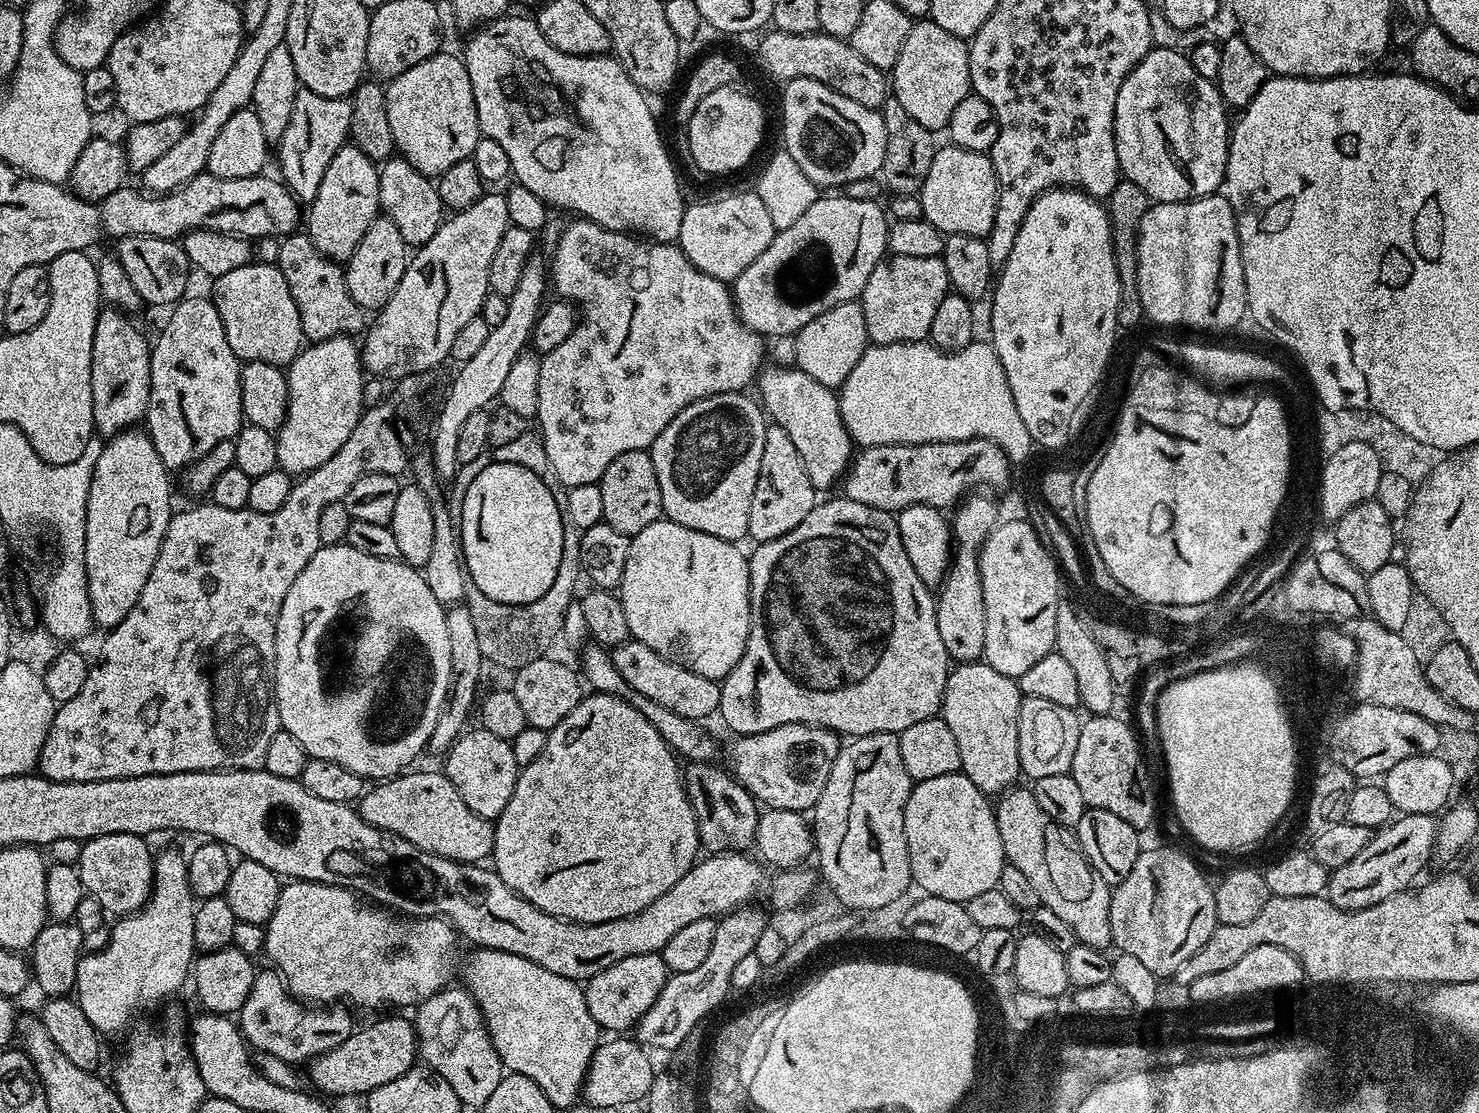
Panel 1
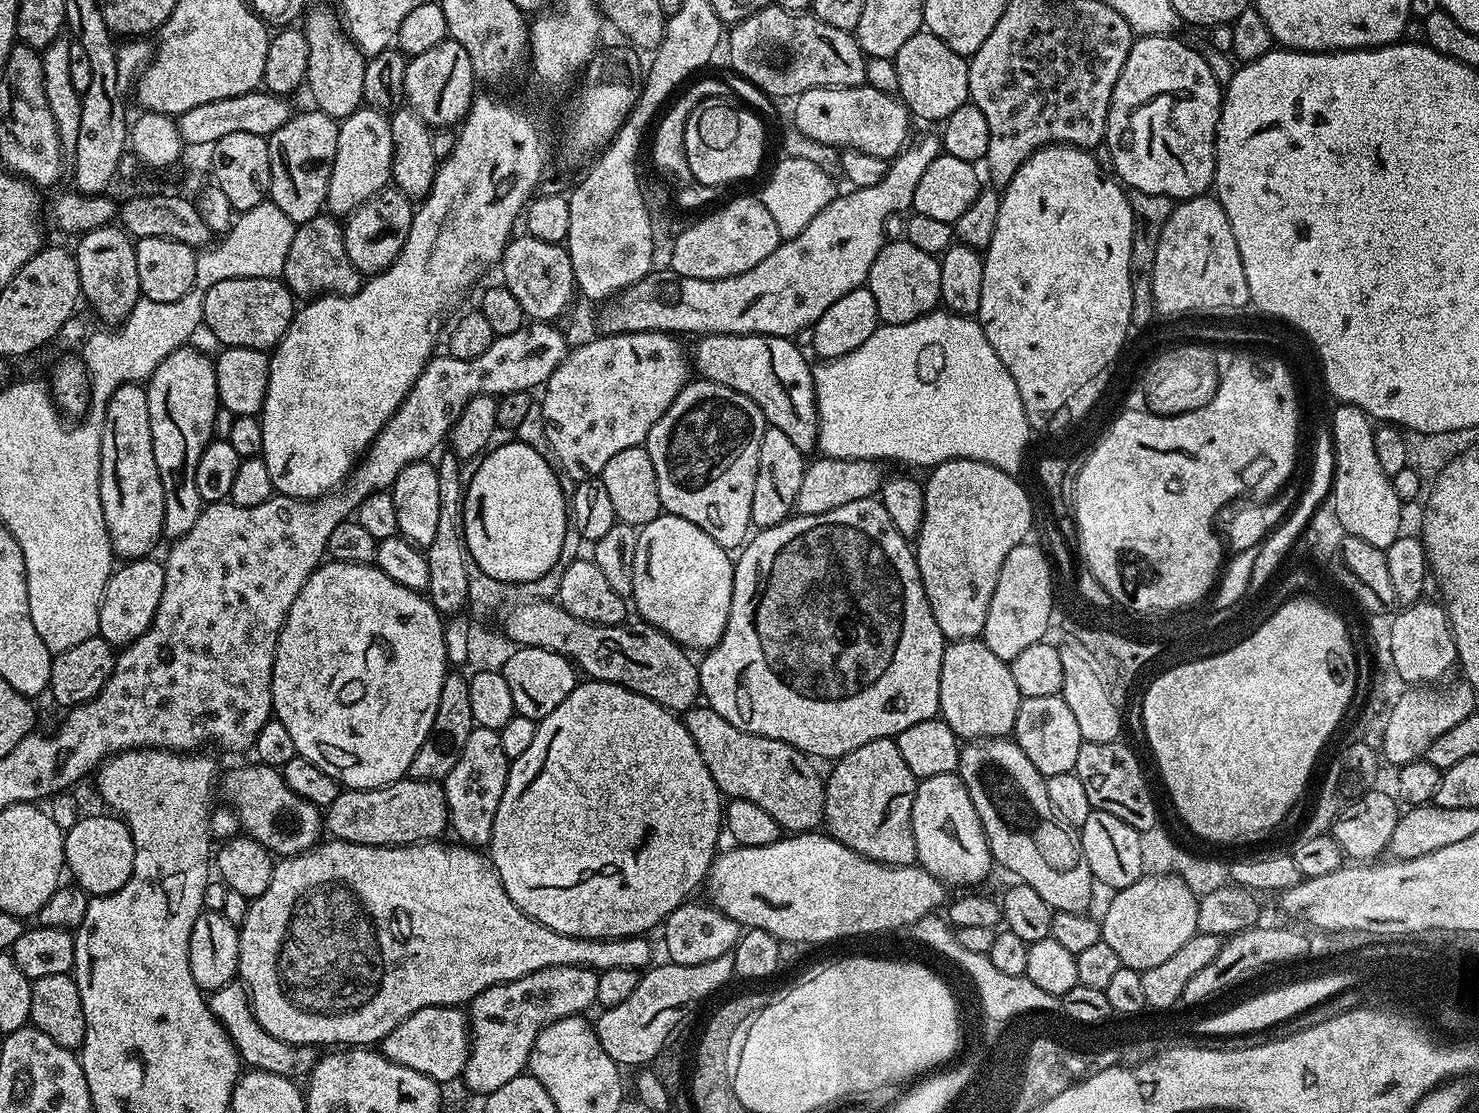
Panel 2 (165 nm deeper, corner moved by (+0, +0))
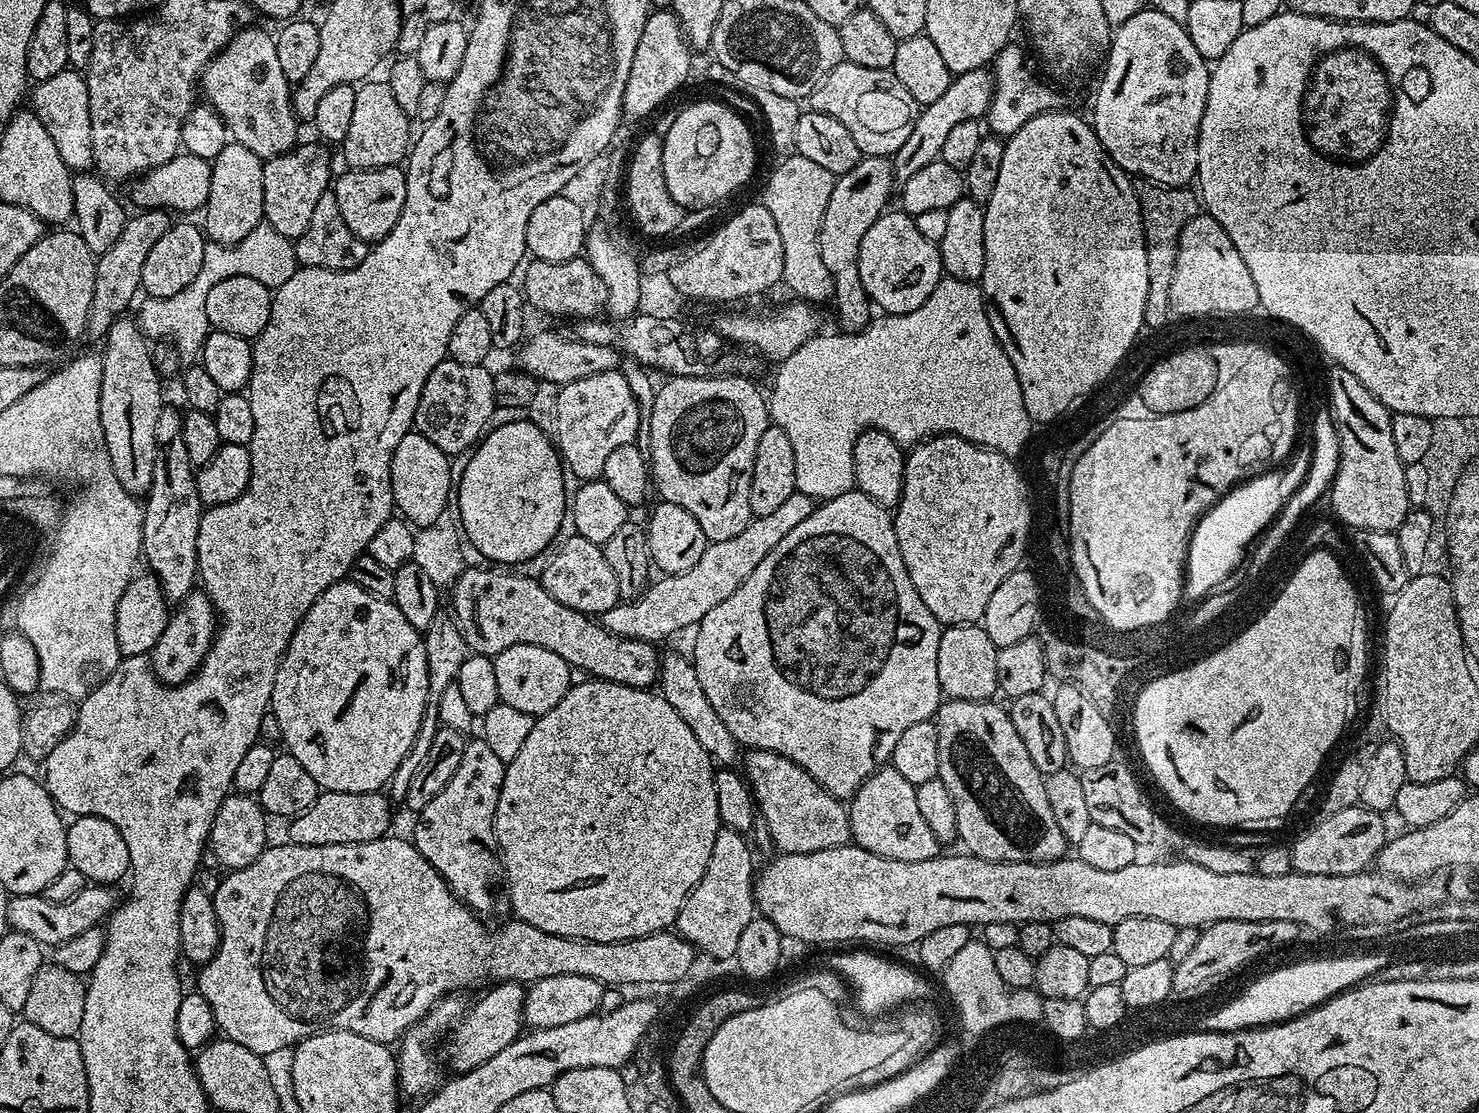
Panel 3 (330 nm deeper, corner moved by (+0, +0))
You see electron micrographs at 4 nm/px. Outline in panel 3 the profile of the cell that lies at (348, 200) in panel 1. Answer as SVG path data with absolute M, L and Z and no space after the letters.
M369 79L356 88L350 130L346 130L346 138L342 142L344 160L348 163L345 165L352 170L399 165L409 155L410 145L414 140L413 121L409 113L404 112L398 104L398 98L394 98L392 87L383 79L376 79Z

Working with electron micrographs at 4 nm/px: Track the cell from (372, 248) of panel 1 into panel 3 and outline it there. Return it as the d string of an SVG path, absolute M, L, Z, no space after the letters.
M400 166L344 170L341 176L339 173L335 177L334 191L342 210L342 218L346 218L346 226L350 226L358 238L379 242L390 234L390 230L394 230L406 206L408 178L405 169Z

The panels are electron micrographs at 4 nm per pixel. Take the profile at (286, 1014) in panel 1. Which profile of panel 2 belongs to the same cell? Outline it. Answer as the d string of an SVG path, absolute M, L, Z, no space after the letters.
M233 982L222 986L217 992L207 997L208 1008L214 1014L217 1022L224 1027L224 1032L232 1039L241 1061L249 1069L270 1074L282 1074L289 1078L304 1078L311 1072L318 1059L315 1047L287 1044L262 1030L252 1013L252 1006L248 1002L248 989L243 983Z

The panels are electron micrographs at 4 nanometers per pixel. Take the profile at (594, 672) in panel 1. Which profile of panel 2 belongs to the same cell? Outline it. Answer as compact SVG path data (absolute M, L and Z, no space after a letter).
M706 704L689 708L682 719L721 795L754 803L792 834L821 825L825 783L805 753L780 739L739 731Z

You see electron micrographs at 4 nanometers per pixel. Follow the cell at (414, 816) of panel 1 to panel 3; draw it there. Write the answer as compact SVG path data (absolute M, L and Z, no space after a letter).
M321 791L320 797L310 805L301 816L291 817L288 828L287 839L294 844L305 844L306 846L330 846L331 844L361 844L377 840L379 836L385 835L388 828L388 800L389 797L383 791L359 792L325 792Z

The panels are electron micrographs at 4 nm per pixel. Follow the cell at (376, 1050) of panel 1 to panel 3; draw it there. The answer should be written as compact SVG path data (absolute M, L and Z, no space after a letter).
M506 980L489 987L488 990L489 992L473 1008L471 1005L461 1015L447 1033L448 1064L453 1068L451 1070L453 1073L469 1072L482 1066L482 1062L494 1058L494 1054L498 1054L498 1050L506 1050L506 1046L510 1046L510 1042L514 1042L522 1035L522 1029L525 1027L525 985L521 984L519 980Z

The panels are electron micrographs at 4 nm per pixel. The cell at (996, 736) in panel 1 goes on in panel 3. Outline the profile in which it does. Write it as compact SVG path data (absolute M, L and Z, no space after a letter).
M979 623L945 627L938 642L938 682L941 693L954 700L992 700L998 692L996 644Z

